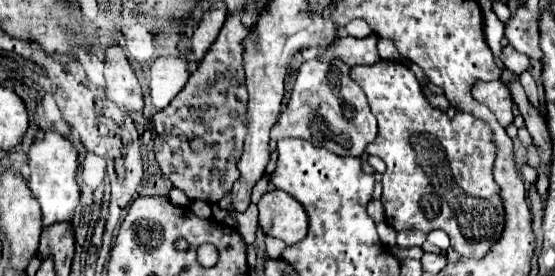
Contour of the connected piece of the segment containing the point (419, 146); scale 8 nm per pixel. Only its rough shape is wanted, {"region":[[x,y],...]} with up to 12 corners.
{"region":[[402,62],[354,66],[396,232],[484,258],[504,232],[492,128]]}

